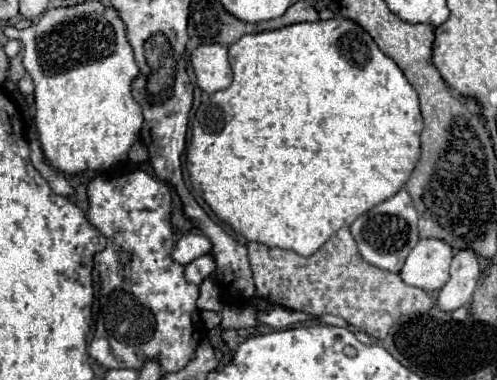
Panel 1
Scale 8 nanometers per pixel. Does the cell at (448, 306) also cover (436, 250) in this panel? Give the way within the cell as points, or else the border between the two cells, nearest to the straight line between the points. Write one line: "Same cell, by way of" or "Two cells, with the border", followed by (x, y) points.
Two cells, with the border (436, 293), (441, 288), (443, 288), (443, 286), (445, 286), (445, 284), (449, 281), (450, 265), (455, 252)

